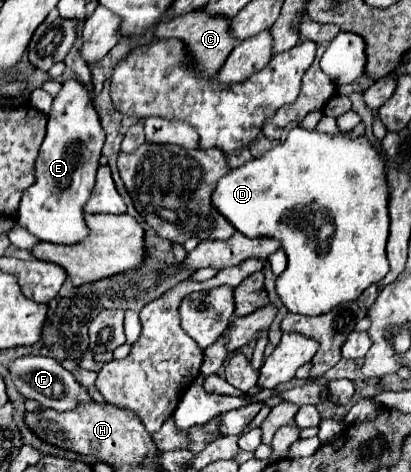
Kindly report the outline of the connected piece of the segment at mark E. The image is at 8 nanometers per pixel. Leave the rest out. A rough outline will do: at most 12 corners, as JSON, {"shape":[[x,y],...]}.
{"shape":[[78,80],[48,114],[16,224],[44,242],[90,234],[84,204],[106,134]]}

